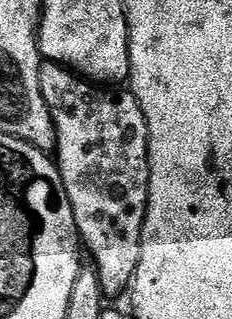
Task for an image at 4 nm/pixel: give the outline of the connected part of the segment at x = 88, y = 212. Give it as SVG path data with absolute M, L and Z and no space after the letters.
M53 62L43 63L40 86L58 131L56 163L70 199L81 243L94 259L92 267L98 276L103 297L129 293L140 266L142 231L150 201L150 135L144 110L140 110L133 91L103 90L75 74L69 67Z

